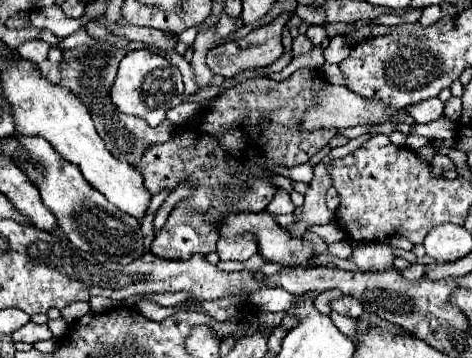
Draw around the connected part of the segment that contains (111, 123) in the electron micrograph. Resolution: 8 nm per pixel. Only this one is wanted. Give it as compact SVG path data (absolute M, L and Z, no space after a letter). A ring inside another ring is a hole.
M98 40L98 44L94 48L88 48L88 52L84 52L82 56L68 60L68 62L66 60L60 62L60 82L58 82L58 86L68 88L90 110L92 120L96 122L96 132L106 142L106 148L112 152L112 156L116 156L116 158L132 164L132 166L142 158L142 154L148 146L166 142L172 136L172 126L174 126L170 120L164 120L162 124L152 128L136 116L116 112L116 106L112 104L112 100L108 96L108 88L112 88L112 80L116 78L118 64L120 64L122 56L134 48L138 48L138 46L128 44L124 48L118 48L112 42Z

